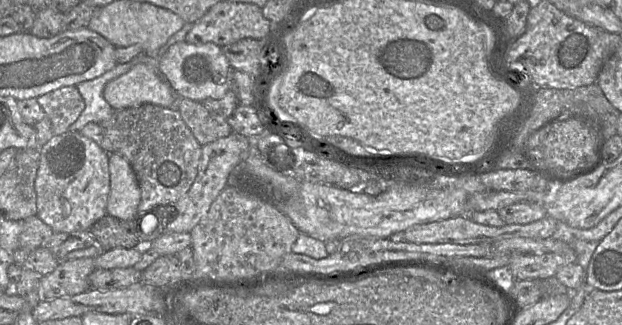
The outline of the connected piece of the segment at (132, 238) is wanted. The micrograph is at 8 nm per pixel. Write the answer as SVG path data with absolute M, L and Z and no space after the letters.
M105 215L89 229L101 251L114 248L131 249L140 242L135 227L135 220L121 220Z

